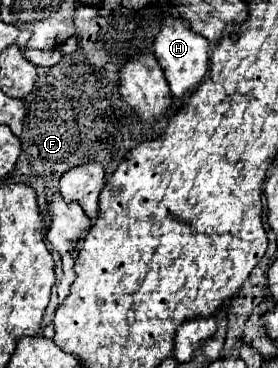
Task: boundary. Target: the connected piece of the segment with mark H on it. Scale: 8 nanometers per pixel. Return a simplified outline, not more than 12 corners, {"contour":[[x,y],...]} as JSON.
{"contour":[[166,16],[154,38],[174,98],[208,72],[208,40]]}

